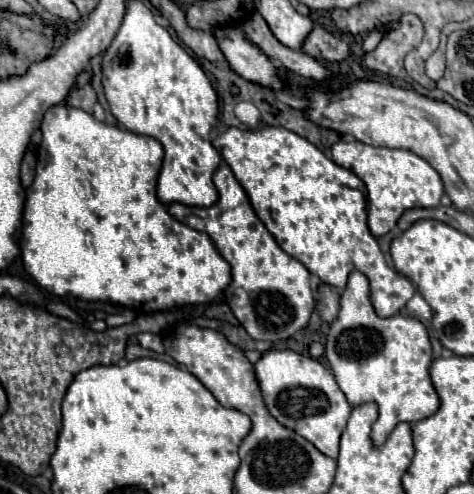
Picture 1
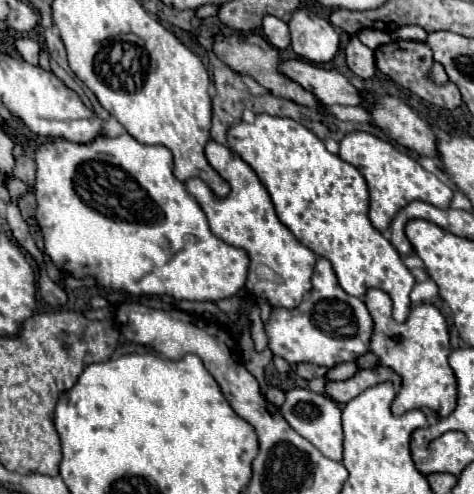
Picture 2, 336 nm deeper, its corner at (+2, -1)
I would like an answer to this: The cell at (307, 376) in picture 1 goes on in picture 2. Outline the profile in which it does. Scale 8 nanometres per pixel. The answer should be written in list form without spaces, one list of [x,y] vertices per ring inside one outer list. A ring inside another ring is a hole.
[[[292,388],[286,392],[286,400],[280,406],[280,412],[284,420],[308,442],[312,442],[326,458],[330,460],[342,460],[342,410],[336,400],[332,400],[328,394],[316,394],[310,388]]]

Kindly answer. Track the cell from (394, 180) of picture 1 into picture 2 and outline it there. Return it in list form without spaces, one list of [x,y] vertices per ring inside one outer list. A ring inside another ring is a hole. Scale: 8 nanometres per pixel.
[[[350,132],[340,142],[338,156],[358,168],[366,178],[370,190],[370,222],[376,230],[386,232],[392,218],[400,208],[404,208],[412,200],[422,200],[434,204],[438,208],[448,208],[452,190],[438,180],[432,172],[424,170],[412,156],[398,152],[390,142],[384,142],[368,132]]]

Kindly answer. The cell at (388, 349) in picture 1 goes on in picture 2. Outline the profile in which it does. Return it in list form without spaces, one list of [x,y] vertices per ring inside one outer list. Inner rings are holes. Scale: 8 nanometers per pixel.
[[[370,288],[364,302],[374,320],[374,330],[370,336],[370,350],[378,356],[378,364],[394,370],[402,378],[398,396],[392,402],[394,416],[400,416],[408,410],[434,410],[438,416],[448,416],[456,406],[456,378],[448,366],[450,342],[446,320],[438,308],[430,304],[420,304],[412,308],[406,322],[398,324],[392,318],[392,302],[386,292]]]

